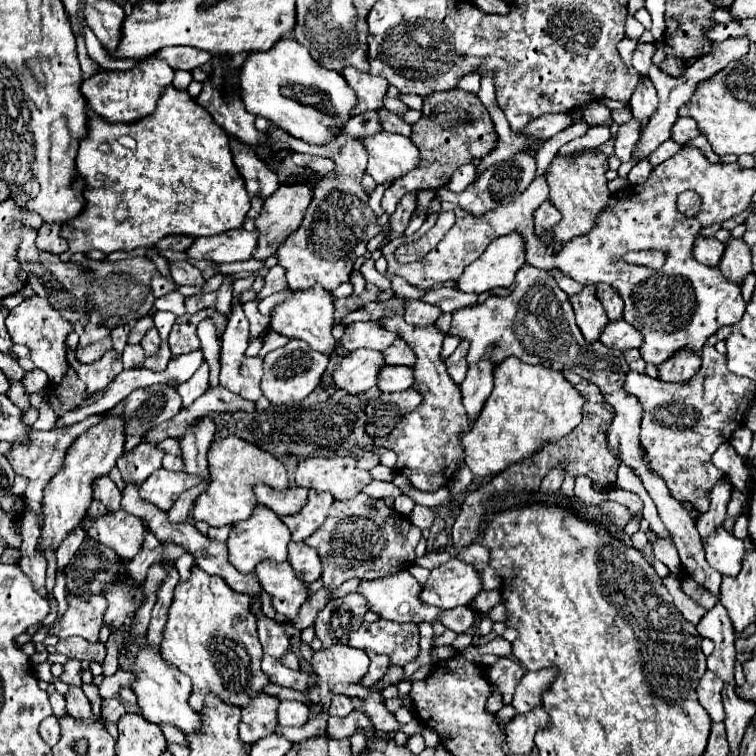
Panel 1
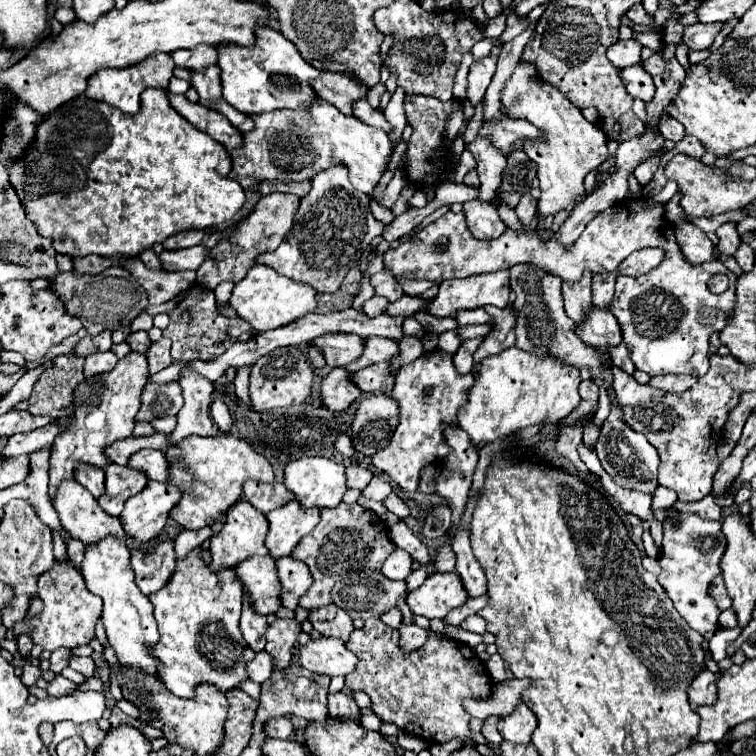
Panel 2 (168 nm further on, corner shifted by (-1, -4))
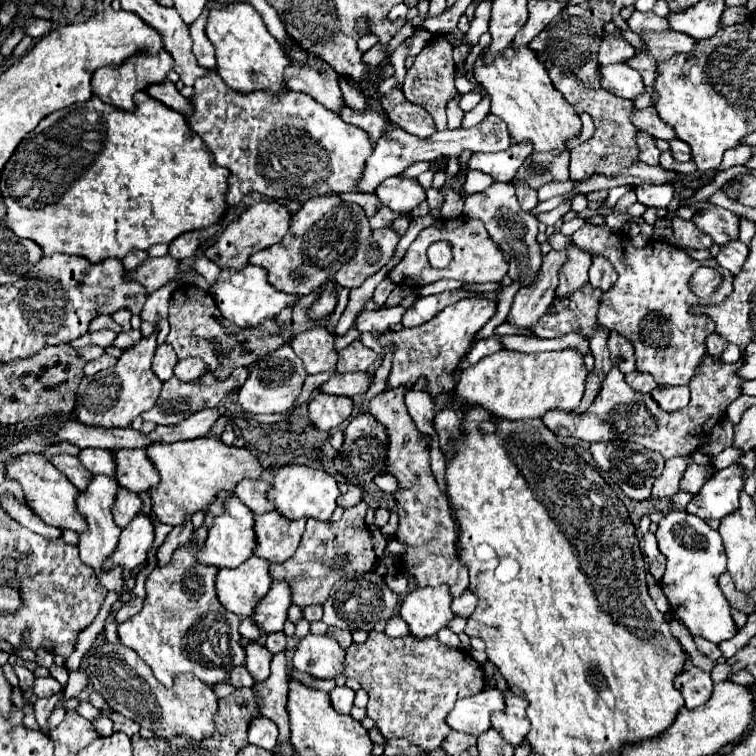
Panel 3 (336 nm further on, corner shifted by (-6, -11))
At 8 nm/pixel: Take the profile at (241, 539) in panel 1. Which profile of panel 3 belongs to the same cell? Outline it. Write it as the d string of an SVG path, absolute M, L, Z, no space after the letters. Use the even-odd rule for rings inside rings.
M230 496L226 500L226 510L222 516L214 518L212 528L208 530L208 538L204 546L198 550L198 560L204 566L216 566L216 568L236 568L242 562L246 562L250 556L254 556L254 550L258 546L256 532L254 532L254 514L246 504L242 504L240 498Z

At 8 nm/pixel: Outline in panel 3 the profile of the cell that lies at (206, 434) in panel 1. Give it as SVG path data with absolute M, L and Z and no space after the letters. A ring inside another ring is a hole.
M190 358L190 360L180 360L176 364L176 378L182 382L194 382L200 380L206 374L206 364L200 358Z

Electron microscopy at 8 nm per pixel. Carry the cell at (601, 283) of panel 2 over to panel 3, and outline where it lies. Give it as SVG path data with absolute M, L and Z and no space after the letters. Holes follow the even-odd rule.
M596 256L592 262L592 268L590 268L592 288L596 288L600 292L608 292L616 280L618 280L618 276L616 276L616 270L612 268L612 264L608 264L608 260Z

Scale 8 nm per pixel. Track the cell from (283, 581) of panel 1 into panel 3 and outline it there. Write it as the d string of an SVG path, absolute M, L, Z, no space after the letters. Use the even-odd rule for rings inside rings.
M258 556L240 564L240 568L224 568L216 576L216 592L222 606L238 618L252 618L256 604L270 590L270 562Z

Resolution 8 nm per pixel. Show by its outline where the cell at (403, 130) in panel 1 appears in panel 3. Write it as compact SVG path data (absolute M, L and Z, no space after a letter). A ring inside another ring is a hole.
M340 78L340 88L344 92L344 102L348 108L352 108L354 112L364 112L366 110L366 100L364 96L360 96L360 92L356 92L356 88L352 88L348 84L348 80Z

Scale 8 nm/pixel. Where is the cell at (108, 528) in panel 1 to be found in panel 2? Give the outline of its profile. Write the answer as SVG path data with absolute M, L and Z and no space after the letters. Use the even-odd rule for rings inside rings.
M63 481L63 485L59 485L59 493L55 493L51 503L59 513L59 521L61 521L63 529L67 529L67 533L75 539L81 539L83 543L95 543L95 541L99 541L107 535L117 535L123 541L127 541L127 533L123 531L121 521L117 517L107 515L99 507L97 499L83 485L79 485L77 481Z

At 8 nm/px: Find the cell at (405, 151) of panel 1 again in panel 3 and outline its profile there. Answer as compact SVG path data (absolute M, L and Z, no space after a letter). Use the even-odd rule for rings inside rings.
M210 70L208 76L200 78L194 84L196 94L190 98L194 104L196 116L188 120L196 134L206 142L214 154L214 162L230 170L228 178L228 206L240 204L248 192L260 192L276 200L298 200L306 202L312 196L328 192L358 192L358 182L364 176L364 164L374 152L372 140L358 126L344 124L344 120L328 112L322 104L308 98L302 92L284 92L280 100L272 100L268 92L252 92L252 96L236 96L220 76Z

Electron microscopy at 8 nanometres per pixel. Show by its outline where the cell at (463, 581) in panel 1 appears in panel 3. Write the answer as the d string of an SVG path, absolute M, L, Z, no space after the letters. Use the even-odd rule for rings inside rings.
M446 584L416 588L402 600L400 616L410 626L412 636L426 638L436 634L454 618L450 588Z

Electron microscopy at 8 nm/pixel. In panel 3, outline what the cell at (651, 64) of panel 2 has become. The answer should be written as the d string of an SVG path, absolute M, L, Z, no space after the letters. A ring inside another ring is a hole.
M636 54L632 60L628 60L628 64L640 72L644 84L648 88L654 86L656 82L656 76L658 76L658 66L656 66L656 60L652 60L650 54Z

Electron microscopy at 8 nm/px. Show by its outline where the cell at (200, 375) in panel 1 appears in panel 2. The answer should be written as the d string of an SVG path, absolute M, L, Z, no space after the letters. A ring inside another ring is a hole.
M175 416L155 418L152 421L150 421L150 424L156 431L170 434L176 427L177 419Z

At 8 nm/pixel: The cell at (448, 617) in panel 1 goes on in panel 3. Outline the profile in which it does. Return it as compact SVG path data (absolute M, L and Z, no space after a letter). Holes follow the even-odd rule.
M399 616L392 617L385 628L385 633L393 638L409 635L409 627Z

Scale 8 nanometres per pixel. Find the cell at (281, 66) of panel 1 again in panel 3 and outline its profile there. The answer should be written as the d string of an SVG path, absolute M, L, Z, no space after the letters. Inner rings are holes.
M234 2L224 6L222 10L210 10L206 36L216 48L216 72L232 90L240 94L268 90L274 96L286 92L284 72L292 64L292 60L286 52L282 52L280 44L266 30L260 14L248 2Z

